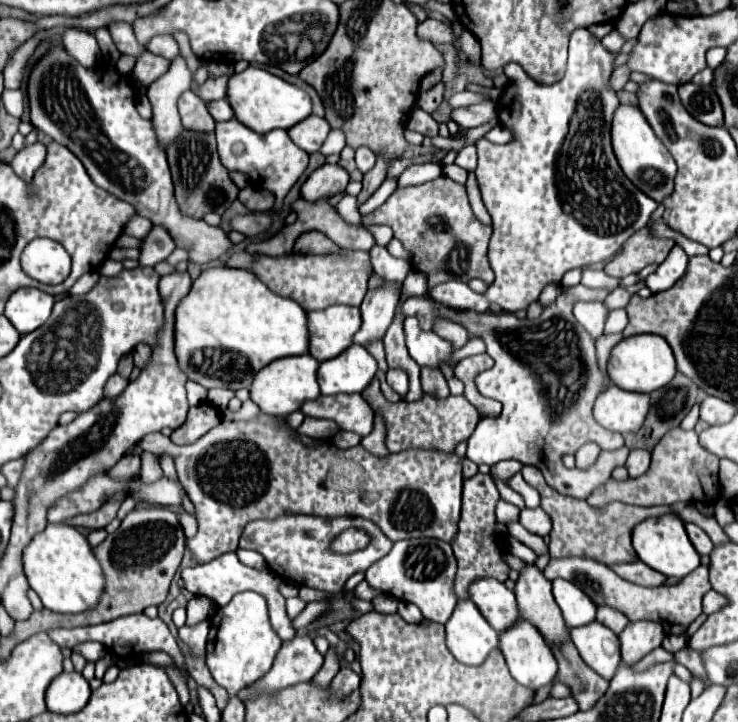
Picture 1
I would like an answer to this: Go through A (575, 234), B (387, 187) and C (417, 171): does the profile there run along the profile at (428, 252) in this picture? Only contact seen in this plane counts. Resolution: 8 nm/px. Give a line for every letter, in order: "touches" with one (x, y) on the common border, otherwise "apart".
A: touches (488, 257)
B: touches (380, 205)
C: touches (420, 183)

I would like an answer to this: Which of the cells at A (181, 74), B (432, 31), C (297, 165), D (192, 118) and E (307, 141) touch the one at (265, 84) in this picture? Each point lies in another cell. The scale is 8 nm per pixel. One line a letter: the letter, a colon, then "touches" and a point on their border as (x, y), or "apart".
A: apart
B: apart
C: touches (256, 131)
D: apart
E: touches (298, 121)

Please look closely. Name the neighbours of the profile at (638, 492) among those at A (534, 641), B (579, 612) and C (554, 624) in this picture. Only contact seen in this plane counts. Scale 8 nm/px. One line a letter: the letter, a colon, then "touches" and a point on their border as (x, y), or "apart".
A: apart
B: apart
C: apart

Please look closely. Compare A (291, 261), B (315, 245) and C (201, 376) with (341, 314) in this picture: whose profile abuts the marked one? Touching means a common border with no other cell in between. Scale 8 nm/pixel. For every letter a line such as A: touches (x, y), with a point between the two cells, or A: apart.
A: touches (332, 305)
B: apart
C: touches (307, 331)

